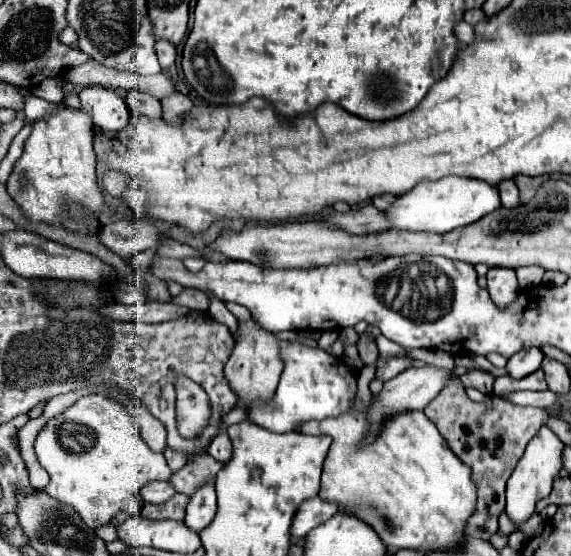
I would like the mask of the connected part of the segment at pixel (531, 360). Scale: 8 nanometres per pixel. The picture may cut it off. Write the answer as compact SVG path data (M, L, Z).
M527 348L527 350L521 350L517 354L513 354L507 362L507 374L511 378L523 378L523 376L529 376L531 372L539 370L541 366L541 360L543 360L543 352L539 348Z

